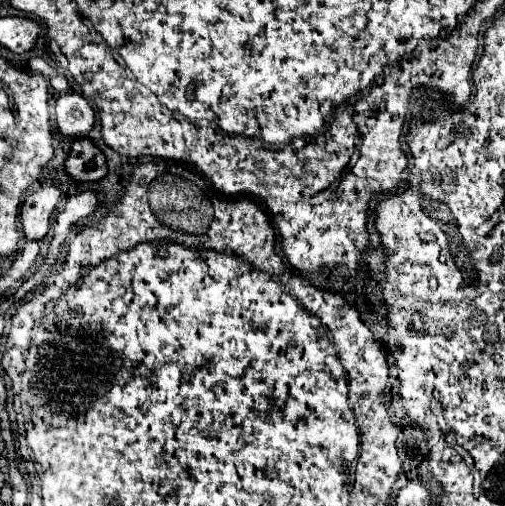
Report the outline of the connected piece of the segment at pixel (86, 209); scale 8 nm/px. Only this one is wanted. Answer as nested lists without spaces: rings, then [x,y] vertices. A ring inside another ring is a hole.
[[[81,191],[77,195],[67,197],[67,203],[61,211],[57,211],[55,215],[55,225],[53,225],[53,237],[49,241],[49,251],[47,251],[47,261],[49,263],[57,263],[57,255],[61,245],[65,243],[67,235],[71,233],[71,225],[79,219],[89,217],[91,213],[95,213],[99,209],[101,201],[97,199],[95,191]]]

